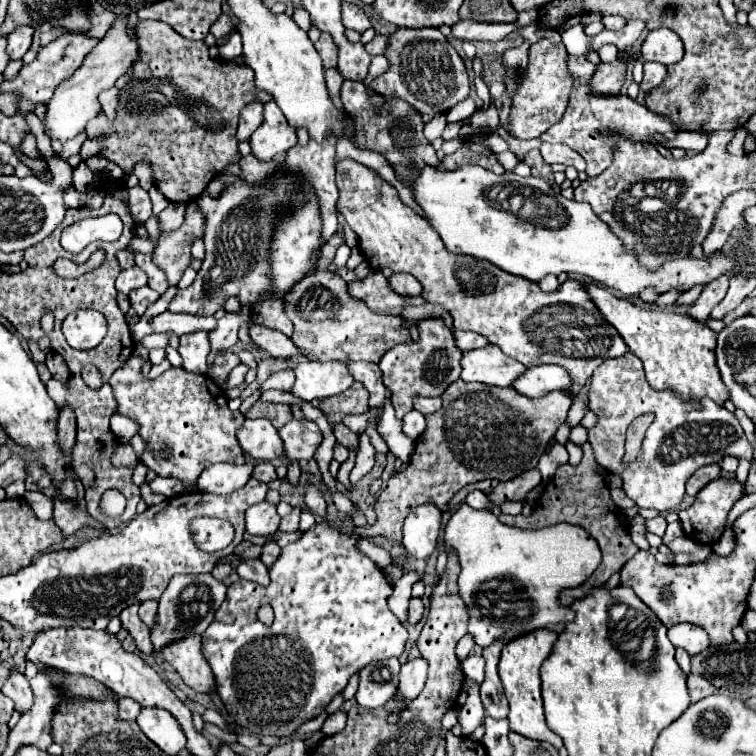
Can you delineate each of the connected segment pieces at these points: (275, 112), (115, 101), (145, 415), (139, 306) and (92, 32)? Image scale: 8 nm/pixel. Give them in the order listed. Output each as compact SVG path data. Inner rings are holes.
M274 100L264 104L264 122L250 138L250 154L260 162L278 162L296 144L296 130L288 126Z
M114 86L110 90L100 92L100 104L102 104L102 112L106 114L106 118L112 122L116 118L118 106L120 106L120 90Z
M134 350L112 374L110 386L118 402L118 412L138 422L138 434L146 442L146 450L140 458L142 464L158 476L178 478L184 484L184 492L196 490L196 480L208 464L246 464L244 450L236 440L244 416L240 410L232 412L228 408L226 392L210 376L192 374L184 368L170 368L162 376L146 380L138 376L140 364L150 364L150 360Z
M142 286L138 290L132 290L128 294L128 298L132 302L132 308L138 312L138 316L142 316L148 310L148 306L160 298L160 294L156 290L152 290L150 286Z
M109 10L92 15L92 28L85 33L93 38L102 39L115 20L115 14Z

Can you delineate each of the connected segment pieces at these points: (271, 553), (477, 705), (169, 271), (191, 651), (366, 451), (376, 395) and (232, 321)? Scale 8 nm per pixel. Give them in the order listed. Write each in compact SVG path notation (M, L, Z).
M270 542L270 544L266 544L266 546L264 546L260 560L262 560L266 566L270 566L270 564L274 564L274 562L276 562L276 558L278 558L278 556L280 556L280 546L278 546L276 542Z
M466 680L462 690L468 692L468 700L464 704L464 712L460 714L458 722L460 722L462 730L464 730L464 734L470 734L470 732L474 732L482 724L484 708L482 708L482 702L480 702L480 694L478 694L478 684L476 682Z
M192 202L186 208L184 224L174 232L164 232L152 254L152 262L166 274L170 286L176 286L190 262L190 244L194 236L202 236L202 216L198 206Z
M190 634L182 640L174 640L166 644L160 652L172 664L172 668L178 670L186 686L194 688L196 692L208 692L216 686L210 664L202 654L200 634Z
M362 434L362 438L360 438L360 448L358 448L358 458L356 458L356 466L354 466L354 470L350 472L350 482L352 482L352 484L354 484L356 480L360 480L366 472L370 472L370 468L374 466L374 456L376 456L374 446L370 444L368 436Z
M346 360L348 372L354 376L354 380L364 382L366 390L370 392L370 406L382 406L384 404L384 384L382 384L382 372L378 364L374 362L354 362Z
M226 314L224 318L218 320L216 328L210 332L210 350L220 354L224 350L230 350L238 344L238 328L240 328L240 318L236 314Z

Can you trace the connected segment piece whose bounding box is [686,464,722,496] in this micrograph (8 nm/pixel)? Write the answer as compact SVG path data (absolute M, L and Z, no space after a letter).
M710 464L710 466L700 468L700 470L698 470L696 474L692 474L692 478L688 480L688 484L686 484L686 494L696 496L708 482L718 480L718 478L720 478L720 472L722 472L720 464Z

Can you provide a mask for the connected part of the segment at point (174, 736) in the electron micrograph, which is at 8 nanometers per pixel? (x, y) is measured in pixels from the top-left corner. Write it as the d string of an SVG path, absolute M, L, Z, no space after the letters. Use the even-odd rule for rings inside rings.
M142 708L136 722L140 730L166 754L178 754L186 748L186 734L180 722L170 712Z

